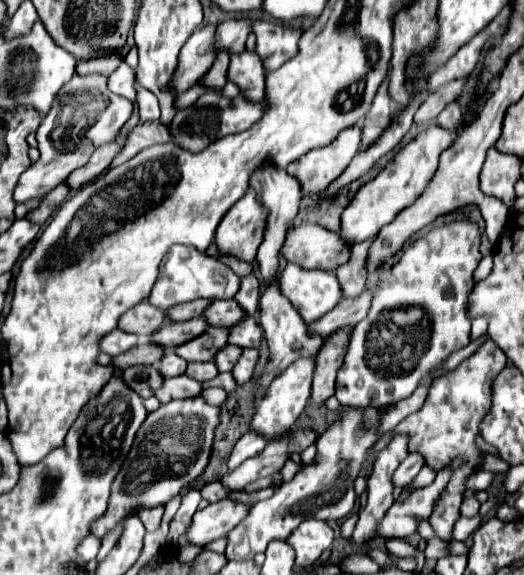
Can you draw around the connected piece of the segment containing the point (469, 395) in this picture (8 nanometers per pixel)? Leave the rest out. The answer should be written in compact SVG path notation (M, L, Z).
M486 340L476 350L476 354L464 360L456 370L436 378L430 386L430 394L424 406L418 412L404 418L392 432L384 434L374 446L374 456L366 470L366 480L370 476L370 470L374 468L374 460L378 458L378 448L382 448L382 444L386 444L386 440L390 440L394 432L410 432L410 452L420 452L426 460L426 466L430 466L436 472L440 472L446 466L450 468L456 458L462 460L458 468L452 468L450 482L440 494L430 516L430 526L434 528L436 536L444 540L450 540L452 526L460 518L460 502L466 492L466 480L476 472L476 468L480 468L480 448L476 446L476 438L480 436L480 422L484 420L486 412L490 412L492 380L498 372L502 372L502 368L506 368L504 352L492 340Z

